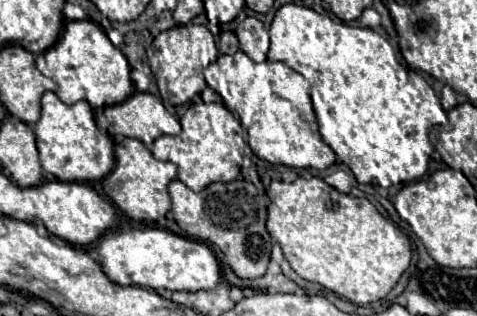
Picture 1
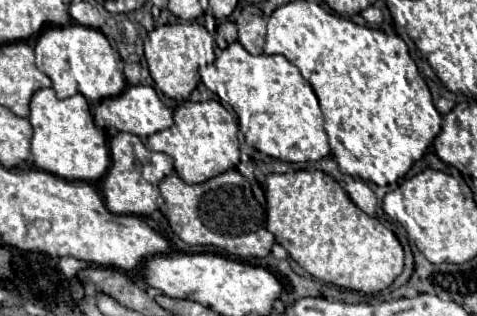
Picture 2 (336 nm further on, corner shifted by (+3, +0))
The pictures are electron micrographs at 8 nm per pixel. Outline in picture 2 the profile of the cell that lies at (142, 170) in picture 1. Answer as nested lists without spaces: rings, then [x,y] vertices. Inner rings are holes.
[[[117,133],[111,139],[111,169],[105,175],[103,195],[105,203],[113,213],[129,213],[129,215],[151,215],[165,201],[159,193],[159,181],[173,173],[173,159],[165,153],[149,151],[141,139],[133,133]]]

